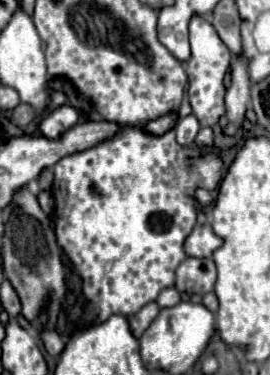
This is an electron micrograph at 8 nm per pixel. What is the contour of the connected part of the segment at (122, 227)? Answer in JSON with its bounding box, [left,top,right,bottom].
[51,125,223,321]

